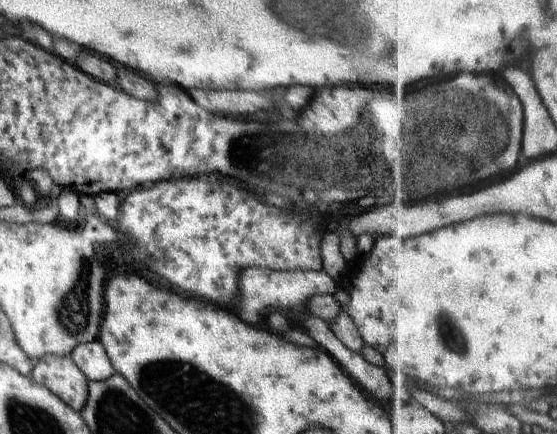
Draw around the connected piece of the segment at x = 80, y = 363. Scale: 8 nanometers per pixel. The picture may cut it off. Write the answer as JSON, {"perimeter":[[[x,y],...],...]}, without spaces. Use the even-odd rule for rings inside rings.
{"perimeter":[[[99,339],[80,344],[69,356],[87,380],[106,381],[116,372]]]}

